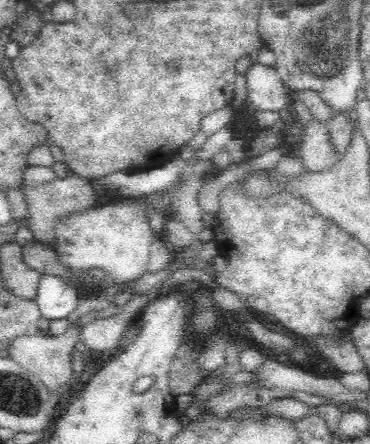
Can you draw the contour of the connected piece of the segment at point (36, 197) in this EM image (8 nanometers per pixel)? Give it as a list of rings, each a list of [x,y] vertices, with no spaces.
[[[70,176],[64,180],[54,180],[48,184],[24,184],[24,186],[16,186],[20,188],[20,194],[26,200],[26,228],[34,234],[36,242],[44,242],[48,244],[50,232],[52,232],[52,224],[58,216],[62,216],[62,212],[66,210],[78,210],[78,208],[88,208],[94,202],[94,186],[92,180],[80,178],[80,176]]]

